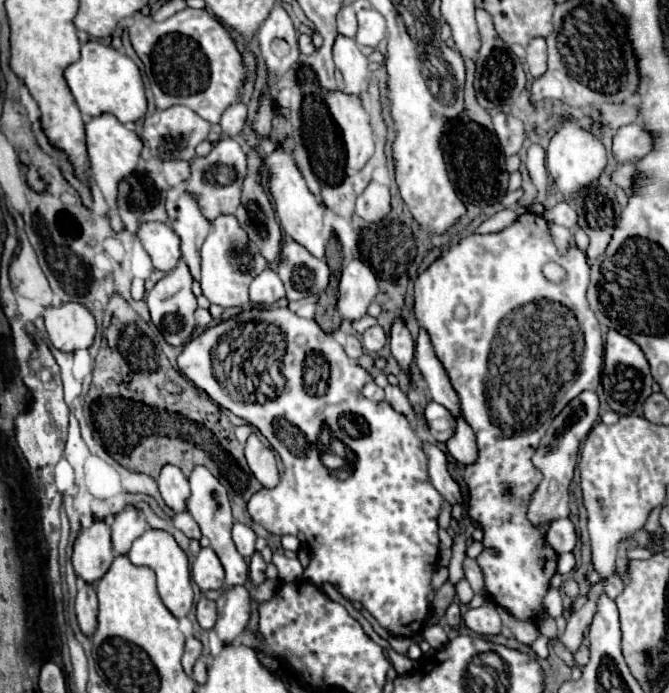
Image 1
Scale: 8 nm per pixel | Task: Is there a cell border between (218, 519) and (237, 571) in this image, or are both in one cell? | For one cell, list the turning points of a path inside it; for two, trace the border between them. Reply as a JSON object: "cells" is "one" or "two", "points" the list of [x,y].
{"cells":"one","points":[[222,545]]}

